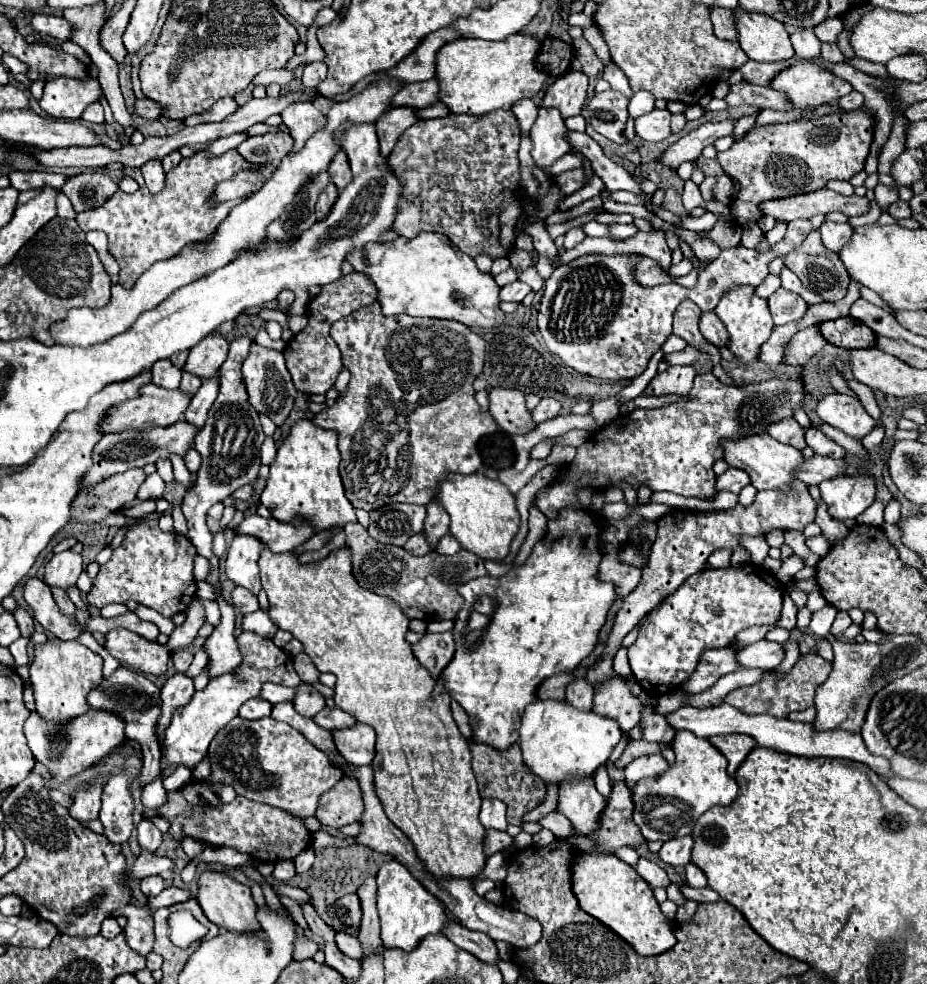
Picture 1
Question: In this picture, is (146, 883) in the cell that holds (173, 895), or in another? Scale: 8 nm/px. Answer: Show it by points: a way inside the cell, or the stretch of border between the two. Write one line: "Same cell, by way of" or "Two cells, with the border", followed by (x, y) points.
Two cells, with the border (148, 897), (158, 896), (164, 889), (166, 889), (167, 885)

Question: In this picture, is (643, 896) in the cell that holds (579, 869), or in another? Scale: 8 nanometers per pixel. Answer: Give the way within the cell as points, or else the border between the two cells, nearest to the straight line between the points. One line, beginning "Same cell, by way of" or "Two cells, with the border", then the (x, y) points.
Same cell, by way of (640, 901)

